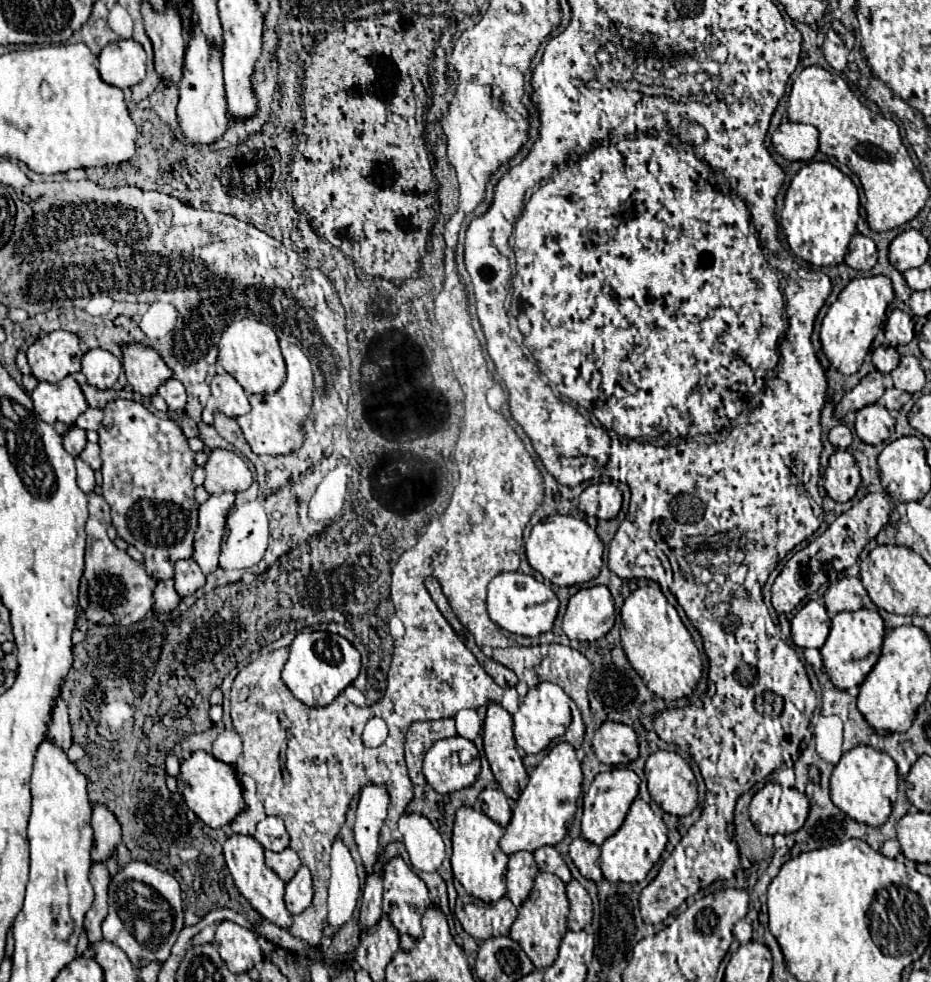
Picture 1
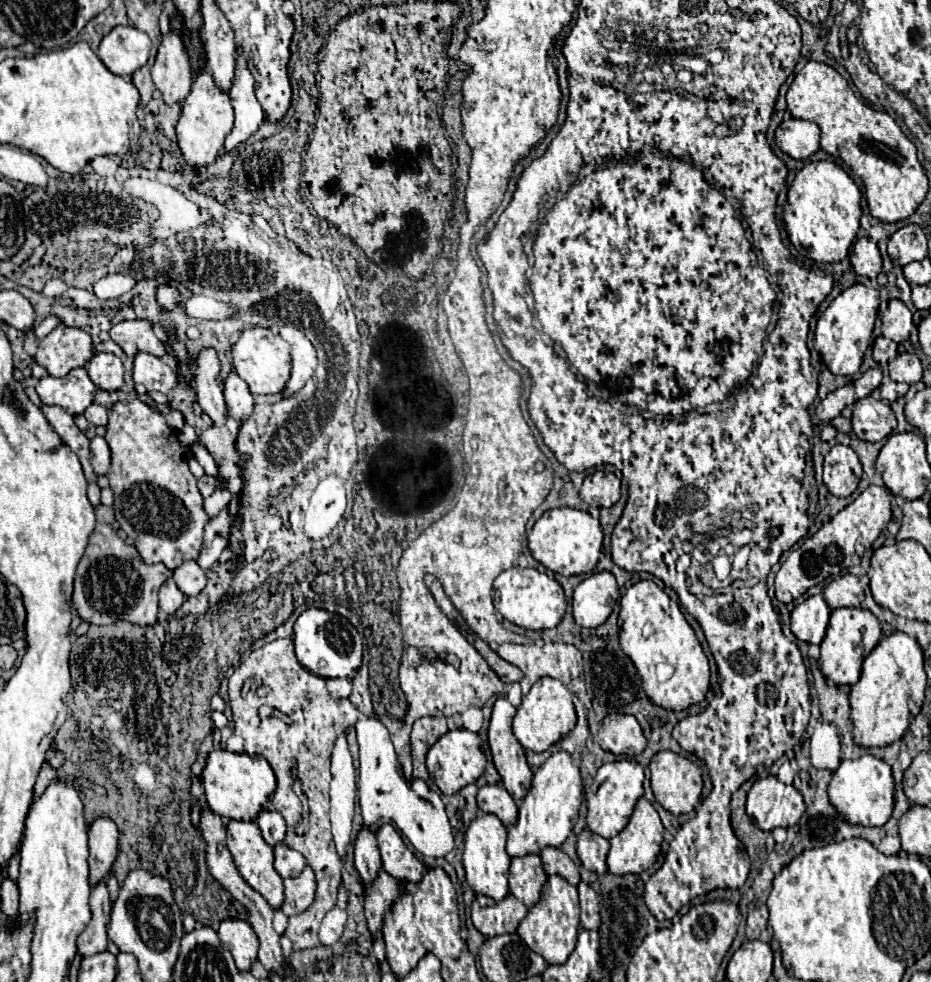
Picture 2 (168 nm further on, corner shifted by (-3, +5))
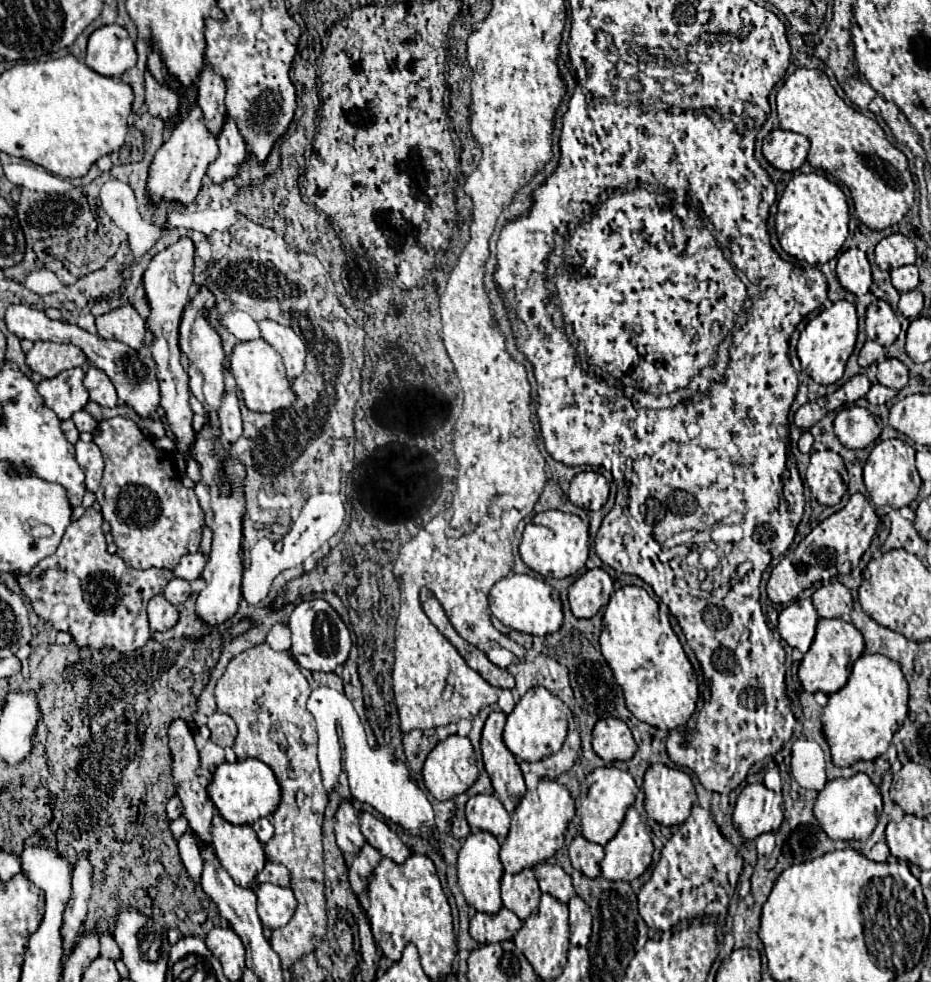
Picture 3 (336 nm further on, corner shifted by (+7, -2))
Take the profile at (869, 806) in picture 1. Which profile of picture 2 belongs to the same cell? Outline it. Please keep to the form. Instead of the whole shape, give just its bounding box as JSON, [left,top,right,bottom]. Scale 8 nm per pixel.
[829,754,895,826]

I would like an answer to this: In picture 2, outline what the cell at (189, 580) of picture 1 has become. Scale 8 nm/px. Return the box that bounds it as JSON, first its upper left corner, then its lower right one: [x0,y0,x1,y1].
[173,560,205,596]

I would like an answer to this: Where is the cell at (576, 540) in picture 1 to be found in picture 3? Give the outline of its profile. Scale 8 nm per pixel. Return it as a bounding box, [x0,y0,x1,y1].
[519,511,589,579]

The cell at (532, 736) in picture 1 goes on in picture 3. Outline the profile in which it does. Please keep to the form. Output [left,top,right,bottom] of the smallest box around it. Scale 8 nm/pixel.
[503,687,567,763]

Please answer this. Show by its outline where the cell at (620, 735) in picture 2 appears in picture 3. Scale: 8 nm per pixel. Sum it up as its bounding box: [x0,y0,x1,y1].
[593,719,637,761]

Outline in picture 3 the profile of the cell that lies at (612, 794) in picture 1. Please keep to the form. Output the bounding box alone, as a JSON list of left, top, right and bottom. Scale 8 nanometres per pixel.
[579,767,640,845]

